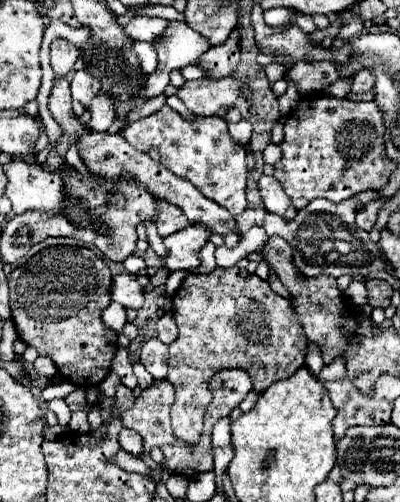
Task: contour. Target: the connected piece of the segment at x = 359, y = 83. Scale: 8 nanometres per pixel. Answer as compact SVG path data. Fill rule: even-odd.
M359 70L359 74L355 74L353 78L353 88L351 94L347 94L346 98L353 101L372 101L374 93L371 90L375 86L375 74L371 74L371 70Z

